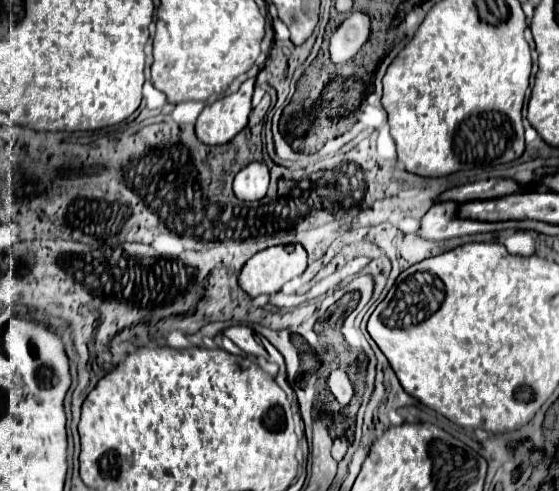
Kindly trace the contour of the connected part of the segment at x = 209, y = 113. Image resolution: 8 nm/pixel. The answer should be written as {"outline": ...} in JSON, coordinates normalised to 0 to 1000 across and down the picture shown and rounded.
{"outline":[[[440,161],[422,189],[404,193],[361,222],[351,246],[351,279],[365,295],[408,291],[440,259],[451,218],[433,218],[433,185],[454,185],[454,161]]]}

